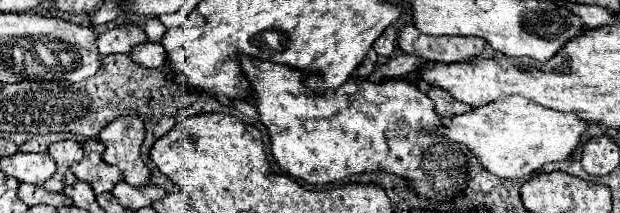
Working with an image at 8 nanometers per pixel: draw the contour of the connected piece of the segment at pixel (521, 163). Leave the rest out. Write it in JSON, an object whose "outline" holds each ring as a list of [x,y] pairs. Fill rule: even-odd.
{"outline":[[[507,96],[495,100],[495,104],[473,108],[463,116],[445,120],[445,124],[445,130],[439,130],[439,134],[469,146],[481,164],[499,178],[529,178],[545,164],[567,160],[589,130],[589,122],[577,114],[549,110],[521,96]]]}

